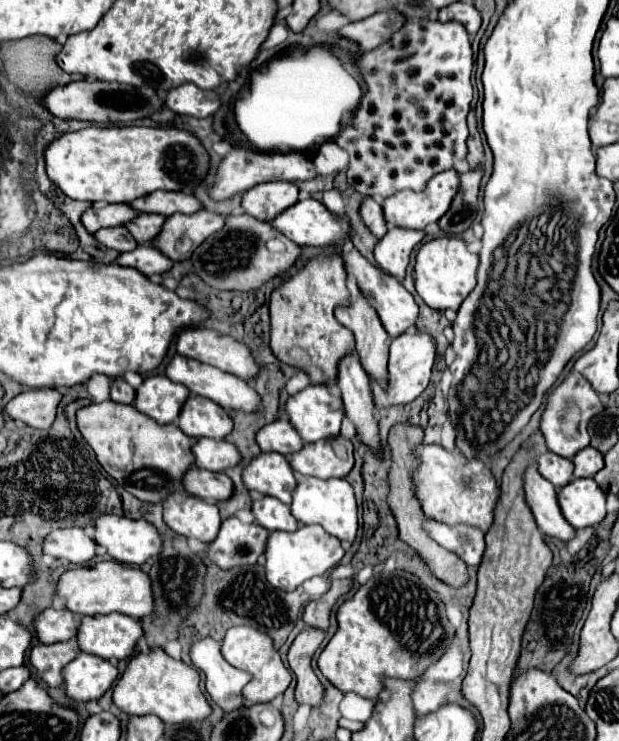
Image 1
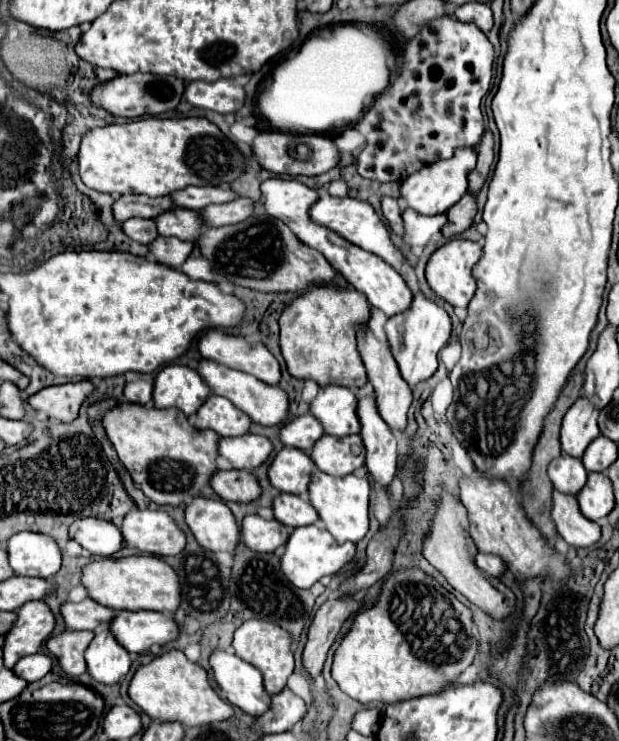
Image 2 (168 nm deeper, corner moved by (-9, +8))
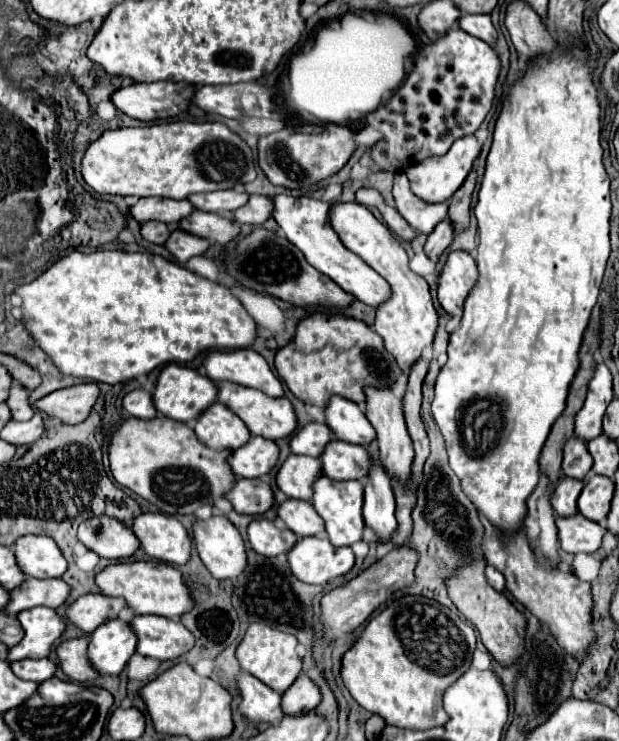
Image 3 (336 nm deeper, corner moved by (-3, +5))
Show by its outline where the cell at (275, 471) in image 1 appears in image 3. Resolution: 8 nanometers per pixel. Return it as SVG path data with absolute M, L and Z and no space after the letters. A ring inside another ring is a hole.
M289 455L277 471L277 487L293 499L309 501L313 495L313 481L321 475L321 463L315 457Z

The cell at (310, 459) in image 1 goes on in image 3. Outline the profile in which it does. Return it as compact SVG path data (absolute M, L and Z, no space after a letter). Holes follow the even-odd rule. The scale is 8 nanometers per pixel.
M329 441L321 453L323 475L335 481L365 479L369 471L369 451L363 445L353 445L345 441Z

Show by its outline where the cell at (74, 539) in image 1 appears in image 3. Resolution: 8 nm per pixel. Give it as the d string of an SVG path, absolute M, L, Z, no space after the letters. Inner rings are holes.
M93 517L79 525L77 539L105 559L123 559L137 551L139 541L135 533L111 517Z

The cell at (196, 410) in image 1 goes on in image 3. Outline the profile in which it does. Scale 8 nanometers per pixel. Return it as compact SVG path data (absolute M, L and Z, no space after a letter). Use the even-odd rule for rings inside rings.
M215 401L197 417L195 433L205 445L229 451L239 449L251 437L247 425L219 401Z

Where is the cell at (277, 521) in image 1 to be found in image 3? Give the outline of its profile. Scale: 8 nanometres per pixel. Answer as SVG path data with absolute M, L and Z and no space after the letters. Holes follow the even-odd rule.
M287 499L277 507L277 517L281 517L285 525L299 537L325 533L325 525L321 517L317 517L317 511L313 509L313 505L309 505L309 501Z

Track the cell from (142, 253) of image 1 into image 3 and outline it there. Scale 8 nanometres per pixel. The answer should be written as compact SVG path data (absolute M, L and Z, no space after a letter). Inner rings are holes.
M177 229L171 231L169 239L165 241L167 251L177 259L181 267L185 267L191 257L203 255L209 245L209 241L201 241L201 237L189 237L189 233L181 233Z

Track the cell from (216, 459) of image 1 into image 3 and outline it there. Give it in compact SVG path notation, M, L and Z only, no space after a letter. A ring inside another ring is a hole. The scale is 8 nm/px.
M251 435L249 445L235 449L229 455L227 463L237 477L253 479L253 477L261 477L269 473L273 465L277 463L277 457L279 457L279 449L275 441L259 437L259 435Z

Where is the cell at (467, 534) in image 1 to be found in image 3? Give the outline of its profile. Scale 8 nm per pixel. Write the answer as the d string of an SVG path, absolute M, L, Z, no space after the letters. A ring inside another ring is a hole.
M487 565L485 577L487 577L487 583L489 583L493 589L497 589L497 591L503 591L503 589L505 589L505 577L503 577L503 573L499 573L495 567Z

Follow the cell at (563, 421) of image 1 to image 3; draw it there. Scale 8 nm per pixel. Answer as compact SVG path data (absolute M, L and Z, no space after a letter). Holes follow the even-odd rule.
M571 437L563 447L563 475L583 479L591 469L591 455L587 451L587 441L581 437Z

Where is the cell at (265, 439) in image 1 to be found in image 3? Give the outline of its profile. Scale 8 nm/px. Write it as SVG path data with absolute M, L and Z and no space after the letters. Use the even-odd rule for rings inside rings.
M307 423L303 425L291 439L289 447L295 455L309 455L309 457L319 457L325 443L331 441L329 429L325 429L325 423Z

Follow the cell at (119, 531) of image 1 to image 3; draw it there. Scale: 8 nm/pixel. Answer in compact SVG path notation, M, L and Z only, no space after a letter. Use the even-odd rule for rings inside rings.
M151 511L151 513L141 513L139 517L133 519L133 533L139 539L139 547L157 561L169 563L169 565L183 565L189 555L191 555L191 537L187 533L187 529L171 515L159 513L159 511Z

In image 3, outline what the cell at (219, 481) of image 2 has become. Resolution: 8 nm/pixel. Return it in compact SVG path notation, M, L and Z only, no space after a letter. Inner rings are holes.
M235 477L233 487L225 493L225 499L233 505L237 513L265 513L273 505L273 491L261 479L241 479Z

